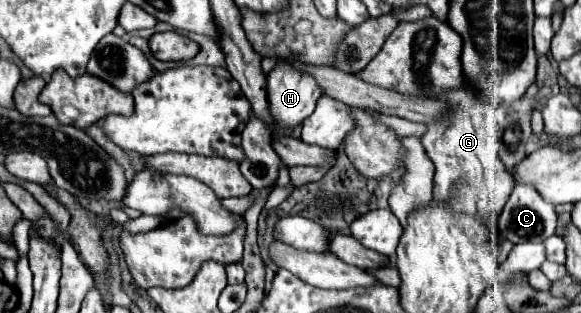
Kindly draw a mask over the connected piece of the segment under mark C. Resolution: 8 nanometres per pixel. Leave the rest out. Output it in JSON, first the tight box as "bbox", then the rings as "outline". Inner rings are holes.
{"bbox":[499,185,555,243],"outline":[[[515,185],[501,217],[499,229],[511,243],[545,241],[555,233],[555,207],[545,203],[531,185]]]}

